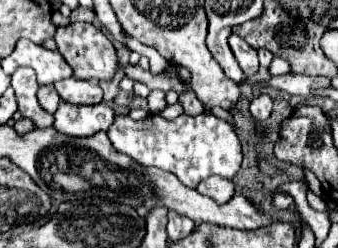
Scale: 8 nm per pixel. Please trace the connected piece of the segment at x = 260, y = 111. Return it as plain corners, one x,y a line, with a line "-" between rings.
259,95
259,97
255,97
255,99
251,101
249,111
251,111
251,115
253,115
257,121
265,121
265,119
269,119
269,115
271,115
271,105
273,105
273,101
271,101
269,95

